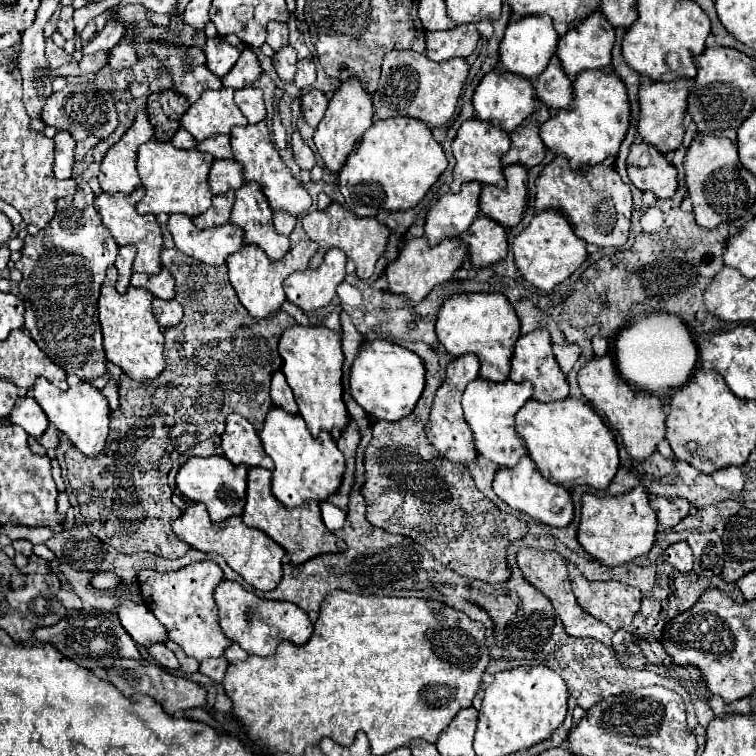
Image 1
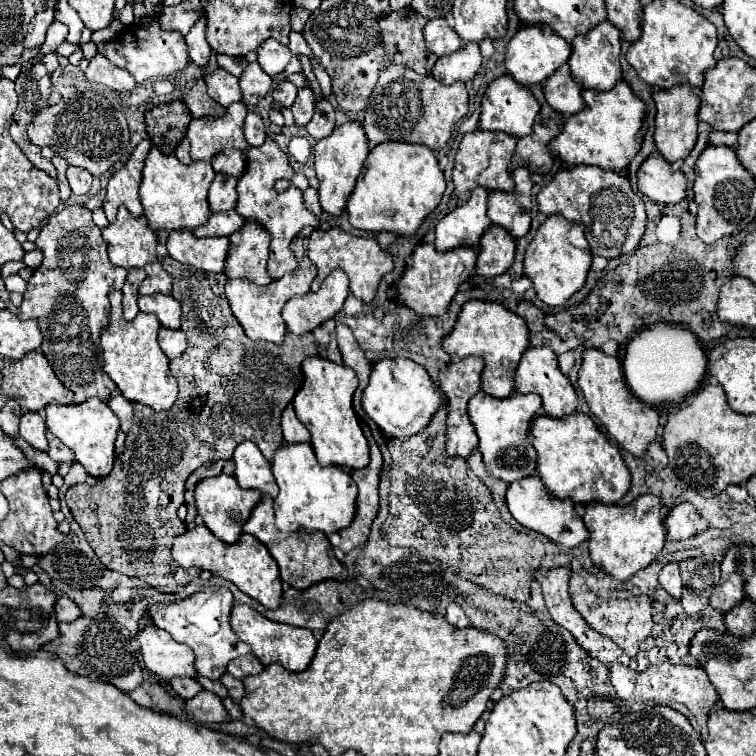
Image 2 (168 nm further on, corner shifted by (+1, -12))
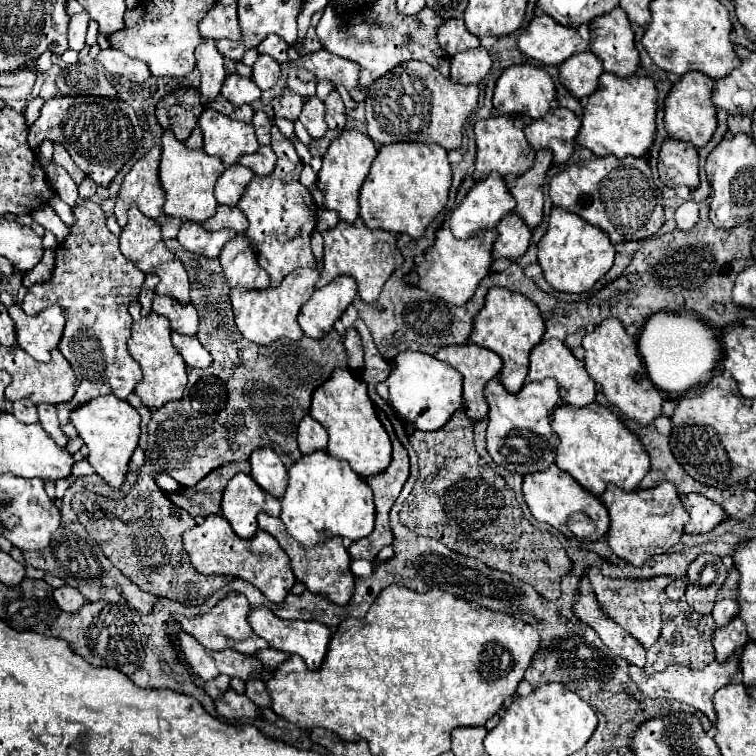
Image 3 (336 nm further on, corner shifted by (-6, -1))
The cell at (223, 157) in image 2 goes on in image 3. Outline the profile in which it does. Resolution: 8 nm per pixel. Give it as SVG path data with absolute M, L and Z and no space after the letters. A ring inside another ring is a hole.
M267 145L267 147L261 147L257 153L253 153L253 155L243 155L241 159L239 159L239 163L241 165L245 165L245 167L249 167L253 173L257 173L257 175L269 175L273 169L275 169L275 161L277 161L277 157L275 157L275 153L273 153L273 149Z

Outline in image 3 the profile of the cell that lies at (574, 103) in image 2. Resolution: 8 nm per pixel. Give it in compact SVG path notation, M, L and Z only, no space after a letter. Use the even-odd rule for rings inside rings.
M583 51L573 55L559 67L559 81L575 99L583 101L597 89L601 73L603 63L599 61L599 57L595 57L591 51Z

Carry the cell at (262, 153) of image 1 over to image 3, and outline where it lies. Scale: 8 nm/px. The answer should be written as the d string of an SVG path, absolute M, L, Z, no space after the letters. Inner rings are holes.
M275 125L271 127L271 147L277 153L275 171L267 177L253 177L251 185L247 185L239 201L239 209L249 221L249 227L245 231L247 243L253 245L259 265L269 273L271 287L277 287L283 281L283 277L287 277L287 273L293 273L295 269L317 269L317 261L309 245L309 237L317 223L317 203L313 201L309 189L299 183L303 163L295 147L281 135L281 131Z

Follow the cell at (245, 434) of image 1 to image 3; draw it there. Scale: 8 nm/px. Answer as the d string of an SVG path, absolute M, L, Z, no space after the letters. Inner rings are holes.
M263 447L255 449L249 461L251 461L251 477L255 479L255 483L273 497L281 499L287 489L287 469L281 463L279 455L273 449Z

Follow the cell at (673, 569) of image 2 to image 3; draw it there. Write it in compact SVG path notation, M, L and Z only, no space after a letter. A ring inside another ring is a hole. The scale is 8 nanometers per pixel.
M675 579L675 581L665 589L665 593L667 593L667 597L669 597L671 601L681 601L683 595L685 595L685 581L683 581L683 579Z

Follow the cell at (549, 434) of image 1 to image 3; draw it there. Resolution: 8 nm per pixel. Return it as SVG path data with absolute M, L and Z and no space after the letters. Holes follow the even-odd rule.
M591 403L587 407L559 405L551 415L551 425L561 441L557 447L555 465L597 497L609 483L625 491L635 491L651 469L649 455L639 437L631 433L611 409L599 403Z

